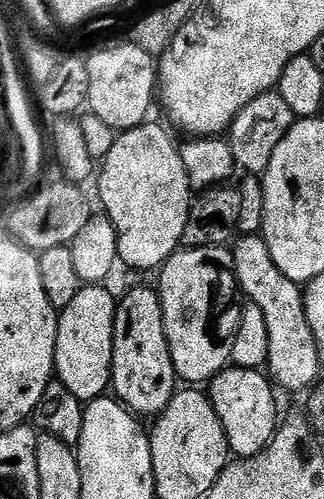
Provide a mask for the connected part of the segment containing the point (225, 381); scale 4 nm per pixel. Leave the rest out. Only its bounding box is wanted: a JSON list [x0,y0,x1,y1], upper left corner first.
[212,365,278,459]

